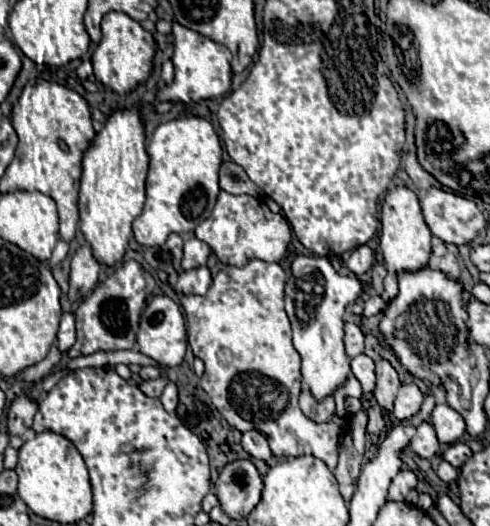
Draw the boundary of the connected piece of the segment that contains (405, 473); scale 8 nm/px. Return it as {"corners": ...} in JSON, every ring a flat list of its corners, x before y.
{"corners":[[401,470,393,482,391,482,391,488,389,488,389,500,397,500,397,502,403,502,405,496,409,494,409,490,413,490,417,486,417,476,411,472,411,470]]}

